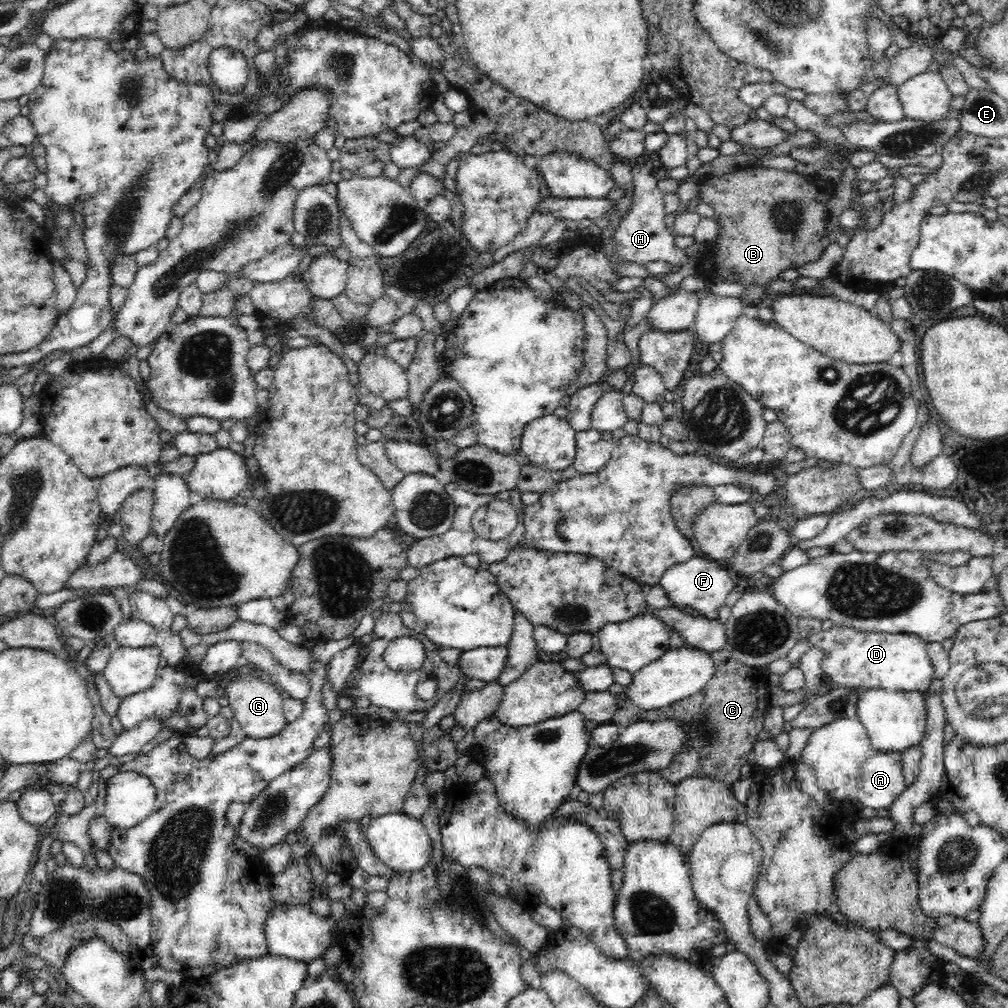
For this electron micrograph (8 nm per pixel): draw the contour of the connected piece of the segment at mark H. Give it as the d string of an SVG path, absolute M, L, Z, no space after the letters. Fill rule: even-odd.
M634 166L632 168L632 178L634 179L634 196L630 214L618 224L616 228L616 250L618 256L624 260L632 260L638 264L648 264L654 261L670 262L680 267L688 262L688 254L676 246L674 239L676 234L672 228L666 227L664 223L666 210L664 194L658 189L659 179L653 174L652 166Z

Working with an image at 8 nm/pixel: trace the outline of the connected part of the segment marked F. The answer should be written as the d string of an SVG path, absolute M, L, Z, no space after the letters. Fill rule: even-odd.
M692 557L686 562L671 566L660 579L659 584L666 590L674 607L682 606L698 611L704 618L718 620L719 610L726 605L726 597L734 590L734 582L720 563L704 557Z

